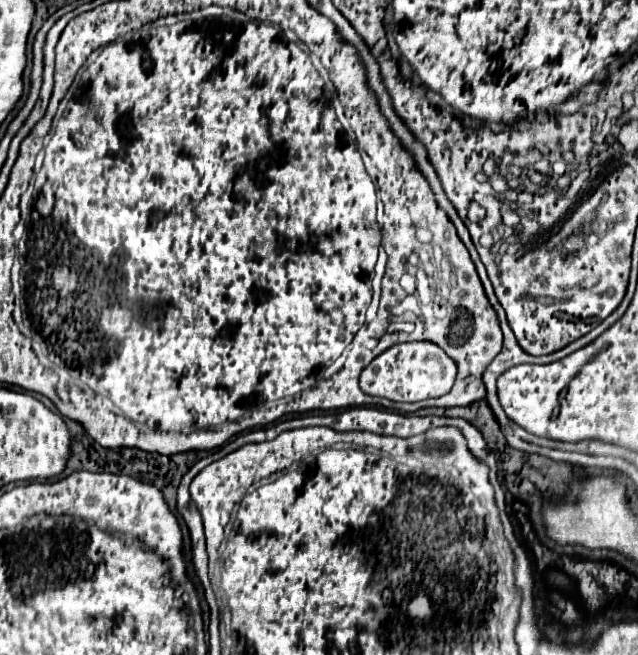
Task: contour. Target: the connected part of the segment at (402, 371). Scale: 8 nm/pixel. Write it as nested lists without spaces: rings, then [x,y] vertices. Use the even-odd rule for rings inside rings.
[[[402,342],[376,356],[360,374],[360,388],[370,396],[416,402],[446,394],[456,380],[456,362],[434,342]]]

